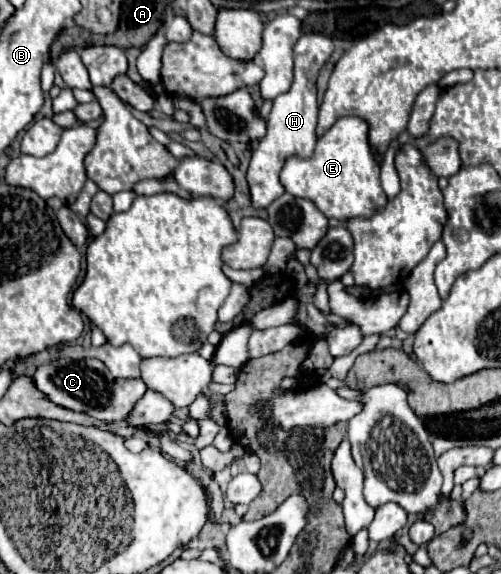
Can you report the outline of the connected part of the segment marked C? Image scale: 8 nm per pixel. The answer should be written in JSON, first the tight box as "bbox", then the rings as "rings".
{"bbox":[34,359,148,423],"rings":[[[60,359],[50,365],[42,365],[34,373],[34,385],[54,405],[78,413],[86,413],[104,423],[126,423],[136,403],[142,399],[142,395],[148,389],[142,379],[122,381],[110,377],[110,371],[98,359],[82,359],[82,361]]]}

